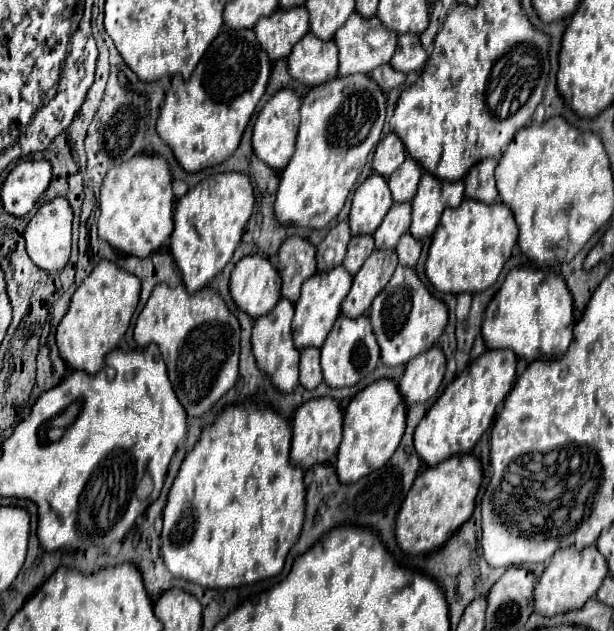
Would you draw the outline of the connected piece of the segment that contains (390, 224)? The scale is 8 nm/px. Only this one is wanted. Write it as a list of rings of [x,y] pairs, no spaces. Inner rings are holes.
[[[394,203],[374,233],[376,249],[394,249],[398,239],[410,229],[410,221],[412,221],[410,203]]]

